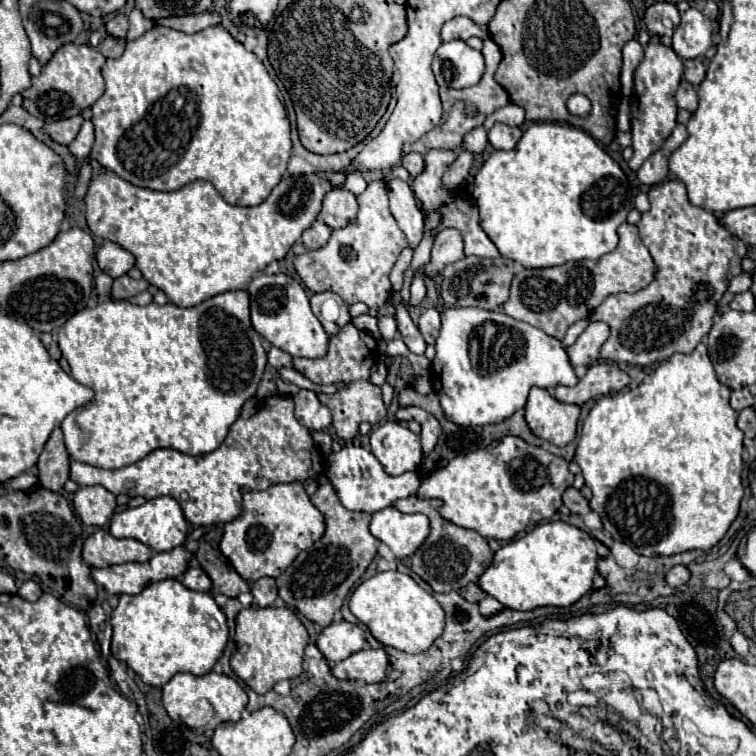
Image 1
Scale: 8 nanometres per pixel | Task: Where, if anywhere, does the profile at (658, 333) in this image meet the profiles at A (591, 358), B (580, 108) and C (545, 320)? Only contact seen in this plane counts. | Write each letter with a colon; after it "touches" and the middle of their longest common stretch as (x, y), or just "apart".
A: touches (608, 334)
B: apart
C: touches (642, 287)

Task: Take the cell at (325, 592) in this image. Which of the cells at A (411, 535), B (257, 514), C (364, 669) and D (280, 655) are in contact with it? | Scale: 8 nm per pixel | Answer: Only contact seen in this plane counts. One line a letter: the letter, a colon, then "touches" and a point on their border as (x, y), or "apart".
A: touches (371, 532)
B: touches (313, 544)
C: apart
D: touches (292, 608)

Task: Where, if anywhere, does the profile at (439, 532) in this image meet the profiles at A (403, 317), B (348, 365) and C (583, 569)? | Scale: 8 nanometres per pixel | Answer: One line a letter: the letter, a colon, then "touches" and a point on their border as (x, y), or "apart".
A: apart
B: apart
C: touches (487, 566)

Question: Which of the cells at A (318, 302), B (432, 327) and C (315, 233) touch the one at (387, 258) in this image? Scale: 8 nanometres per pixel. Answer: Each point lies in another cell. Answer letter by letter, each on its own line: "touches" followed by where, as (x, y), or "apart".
A: touches (335, 293)
B: apart
C: touches (322, 245)

